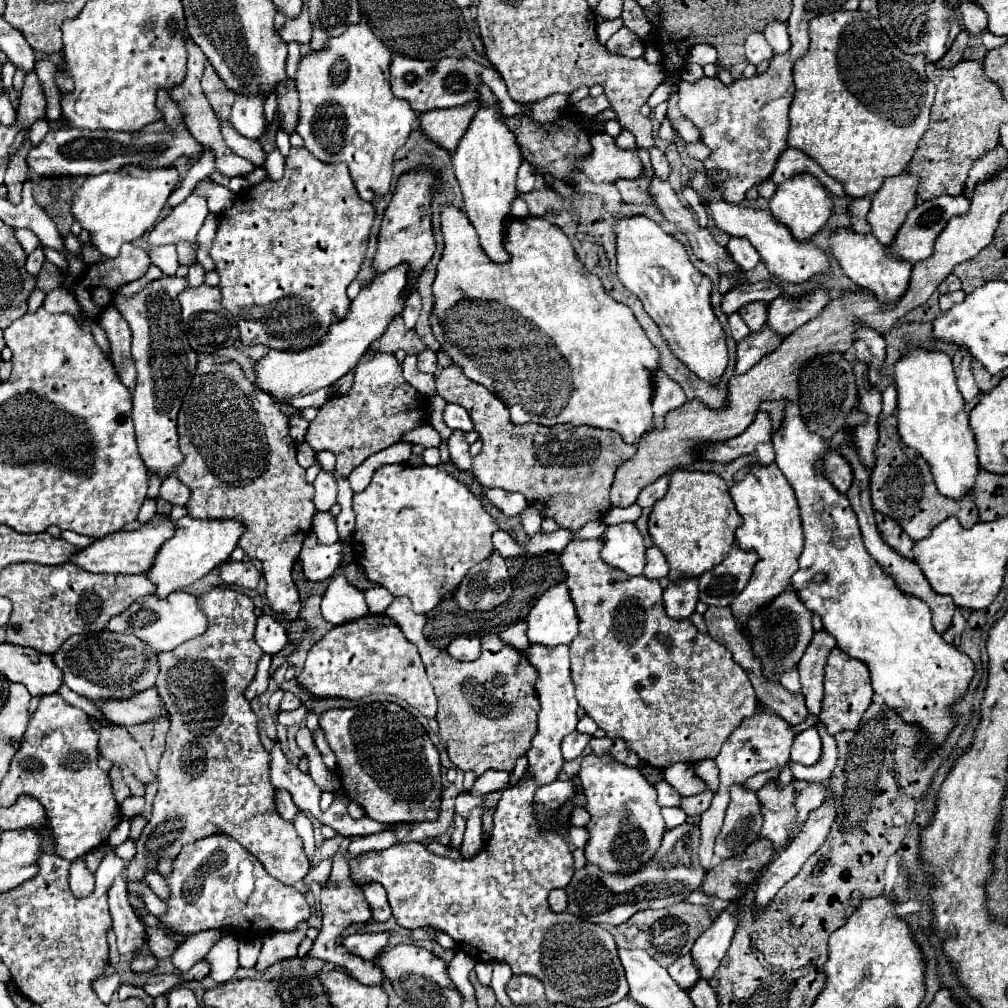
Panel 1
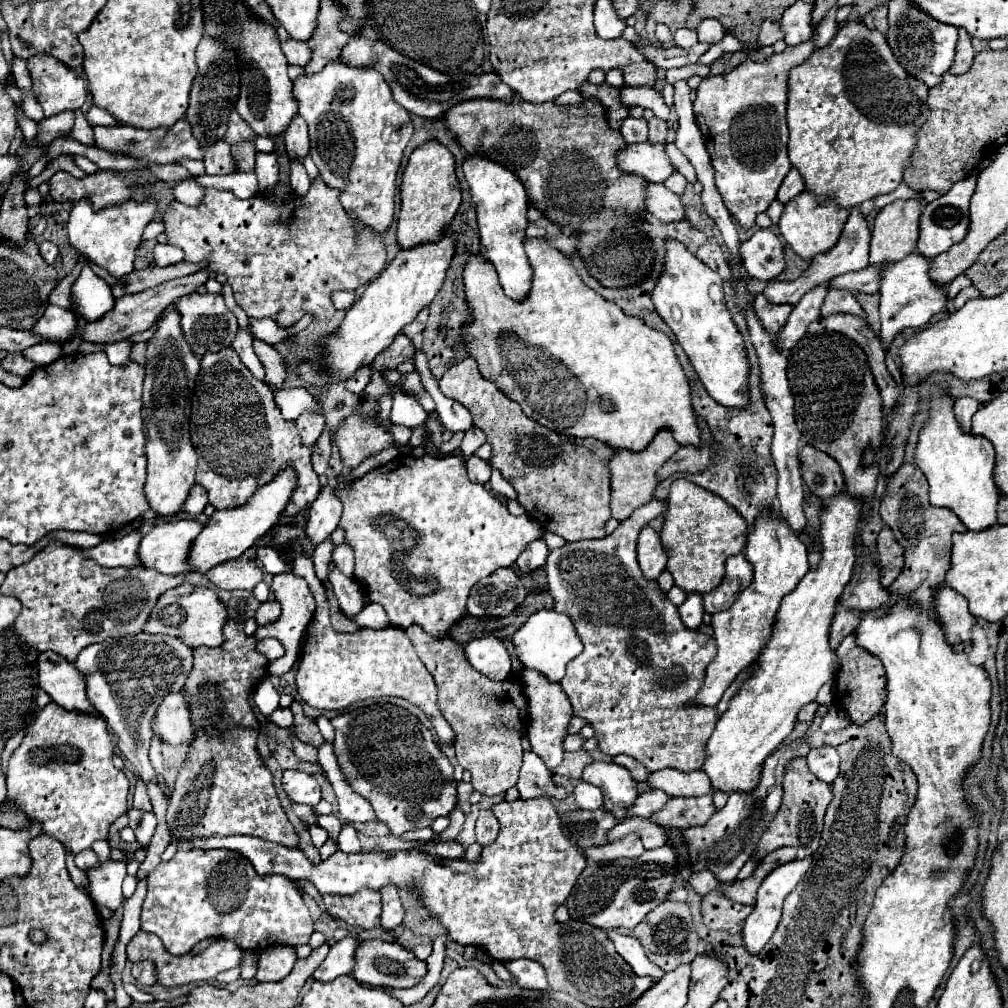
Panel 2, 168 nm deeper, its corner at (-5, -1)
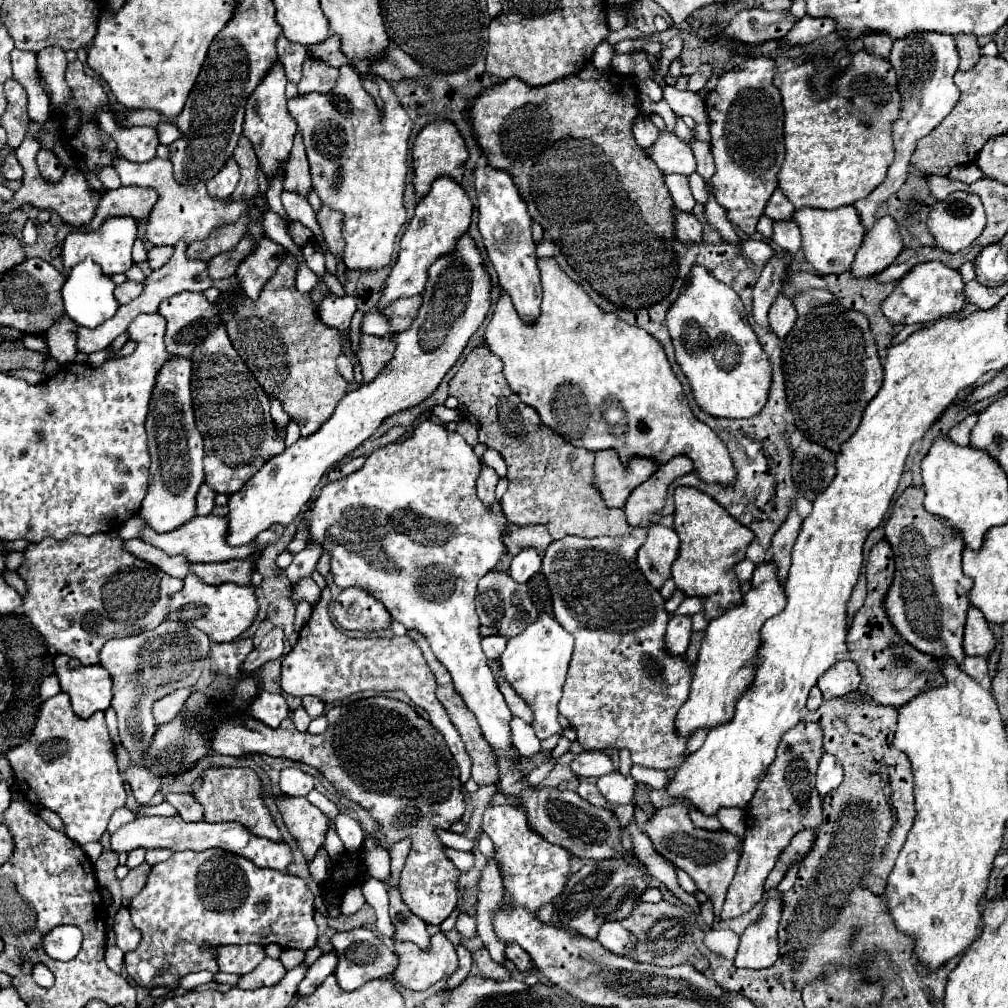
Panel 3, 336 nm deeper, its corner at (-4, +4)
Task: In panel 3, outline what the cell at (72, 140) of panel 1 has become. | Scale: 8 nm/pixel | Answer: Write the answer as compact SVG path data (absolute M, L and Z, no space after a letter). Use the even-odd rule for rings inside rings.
M159 124L157 132L159 132L159 142L167 144L167 146L181 138L181 132L179 132L179 128L175 124Z

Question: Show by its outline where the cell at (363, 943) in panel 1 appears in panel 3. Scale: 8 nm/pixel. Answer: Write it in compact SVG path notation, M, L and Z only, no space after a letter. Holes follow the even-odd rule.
M329 952L329 954L323 954L305 974L305 978L301 980L301 984L297 986L297 996L309 996L311 992L315 992L315 988L329 976L333 974L337 966L337 956L335 952Z

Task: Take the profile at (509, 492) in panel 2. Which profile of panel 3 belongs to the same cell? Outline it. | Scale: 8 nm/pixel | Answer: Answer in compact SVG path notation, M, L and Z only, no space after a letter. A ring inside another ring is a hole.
M489 448L489 450L483 454L481 460L483 460L485 466L493 468L499 478L505 478L505 462L503 462L503 458L497 454L497 450L491 450L491 448Z

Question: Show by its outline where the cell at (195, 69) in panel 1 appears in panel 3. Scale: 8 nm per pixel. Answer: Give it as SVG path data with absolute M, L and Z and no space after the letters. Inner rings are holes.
M229 160L209 182L207 182L207 192L213 198L225 200L227 196L233 194L235 186L239 182L239 166L235 160Z

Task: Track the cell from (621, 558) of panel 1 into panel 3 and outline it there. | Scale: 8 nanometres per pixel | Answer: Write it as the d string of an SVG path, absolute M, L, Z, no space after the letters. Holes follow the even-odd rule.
M653 524L647 532L645 544L637 552L637 566L647 582L661 590L665 580L671 578L671 564L679 554L679 536L675 530Z

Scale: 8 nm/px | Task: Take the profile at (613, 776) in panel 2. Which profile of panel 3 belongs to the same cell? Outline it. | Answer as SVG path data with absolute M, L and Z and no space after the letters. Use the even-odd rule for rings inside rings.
M581 752L573 758L571 770L581 778L599 778L613 772L613 762L605 752Z

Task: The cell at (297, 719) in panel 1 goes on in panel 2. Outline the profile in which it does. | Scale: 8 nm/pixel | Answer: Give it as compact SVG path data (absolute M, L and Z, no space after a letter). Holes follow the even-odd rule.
M278 707L278 709L270 715L270 721L276 723L276 725L280 725L280 727L286 727L286 725L292 725L292 723L294 723L294 715L292 715L290 709Z

